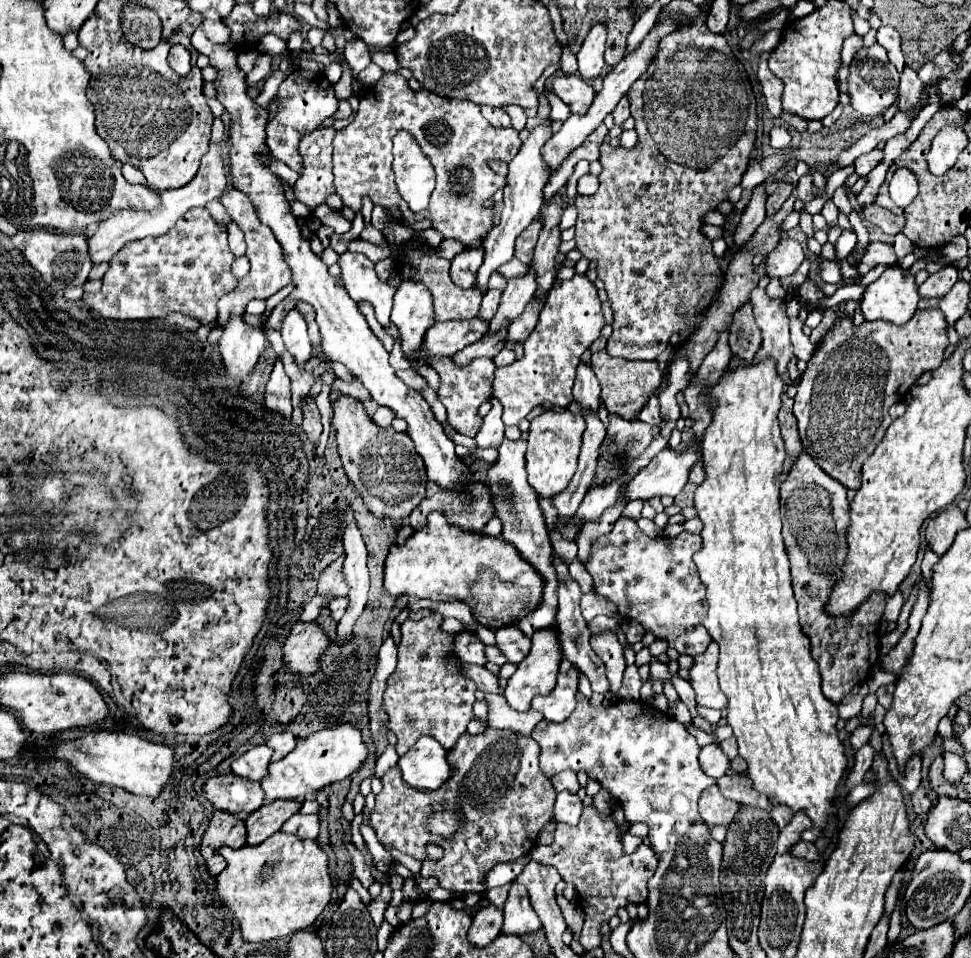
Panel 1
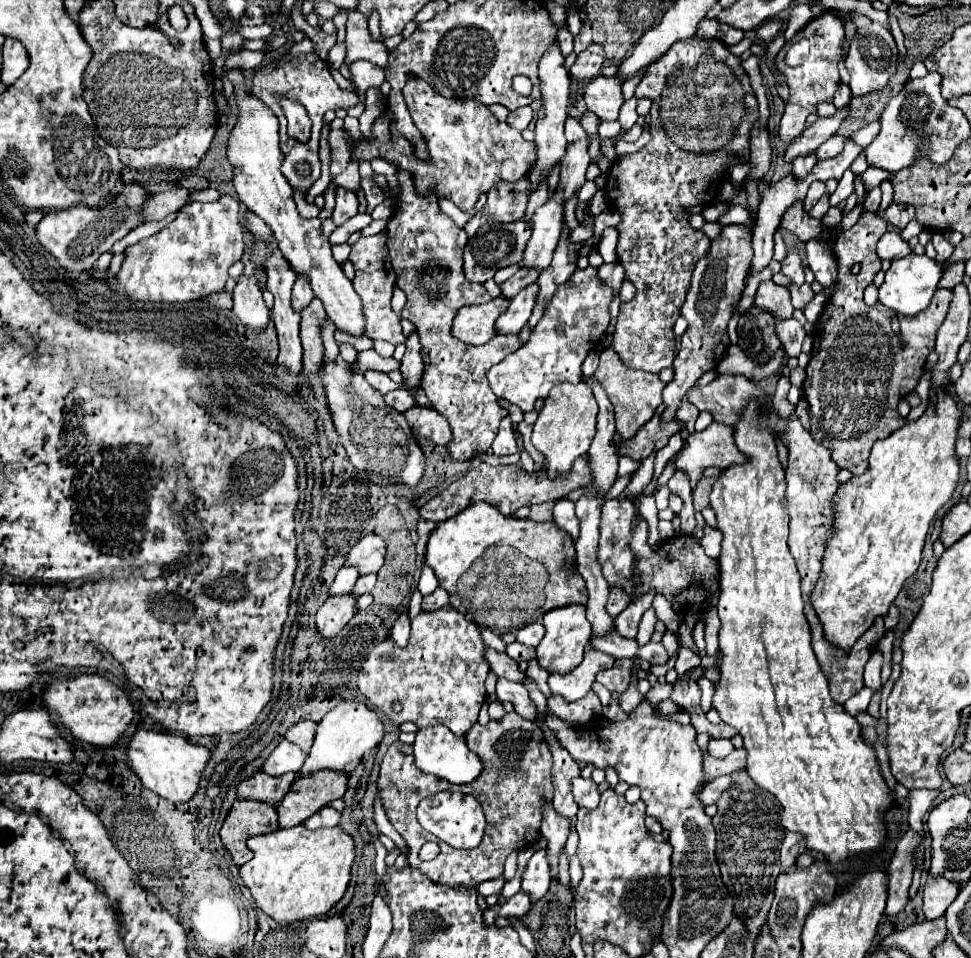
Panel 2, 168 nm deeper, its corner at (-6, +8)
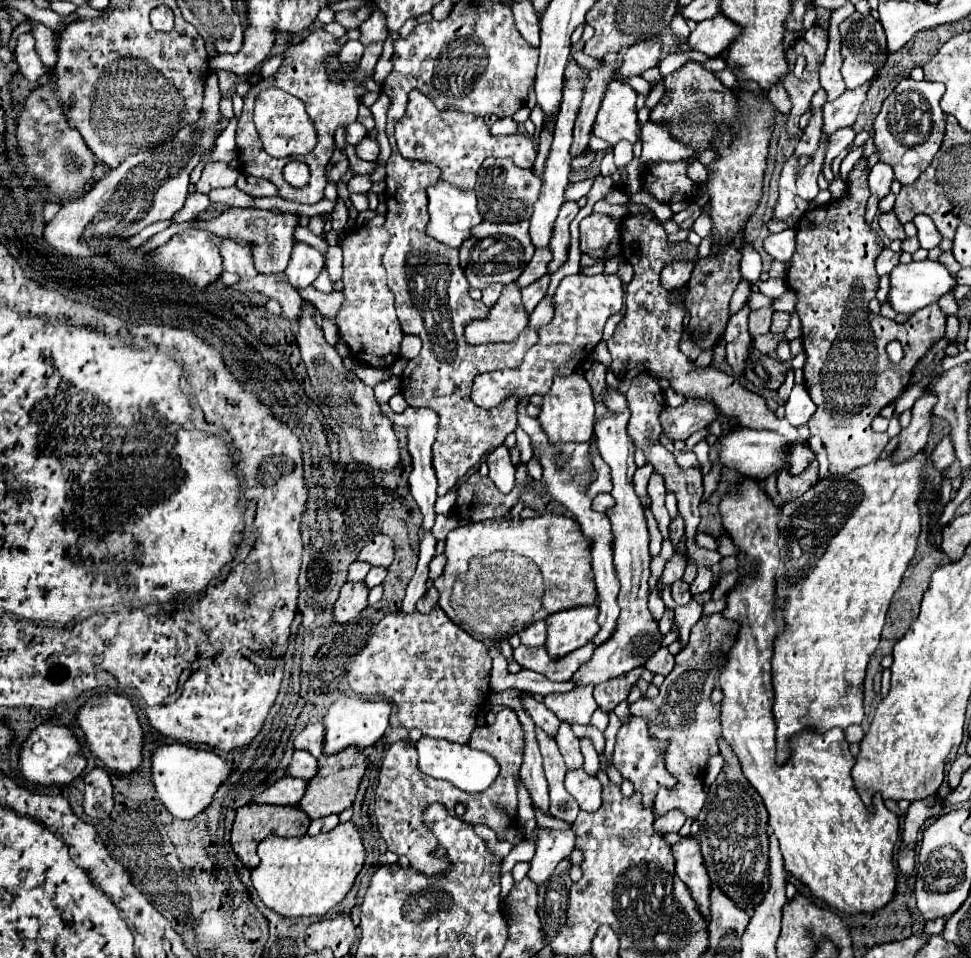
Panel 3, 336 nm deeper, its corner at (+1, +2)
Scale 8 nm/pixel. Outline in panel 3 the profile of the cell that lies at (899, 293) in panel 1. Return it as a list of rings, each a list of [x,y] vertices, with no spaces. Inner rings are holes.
[[[912,261],[908,265],[898,263],[894,267],[894,271],[890,273],[890,291],[888,291],[888,303],[892,305],[892,309],[896,313],[904,313],[904,315],[914,315],[916,311],[924,309],[930,303],[936,303],[944,293],[948,293],[954,287],[954,279],[948,273],[948,269],[938,263],[938,261]]]

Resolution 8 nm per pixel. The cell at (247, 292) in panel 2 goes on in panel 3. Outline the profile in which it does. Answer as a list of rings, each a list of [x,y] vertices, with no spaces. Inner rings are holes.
[[[228,239],[220,245],[220,255],[224,259],[224,269],[230,273],[236,273],[240,277],[256,277],[258,271],[254,271],[254,263],[250,259],[250,251],[246,247],[238,247],[238,243],[230,243]]]

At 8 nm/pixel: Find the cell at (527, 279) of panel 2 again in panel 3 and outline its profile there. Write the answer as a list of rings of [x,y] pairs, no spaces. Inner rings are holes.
[[[542,249],[542,251],[534,251],[532,261],[526,265],[526,269],[522,271],[522,275],[514,281],[520,289],[528,287],[530,283],[534,283],[536,279],[540,279],[542,275],[546,275],[546,263],[550,263],[550,249]]]

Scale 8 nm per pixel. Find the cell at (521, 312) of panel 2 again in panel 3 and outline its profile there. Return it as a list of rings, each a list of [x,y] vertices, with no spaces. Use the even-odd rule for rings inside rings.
[[[544,275],[542,279],[534,281],[530,287],[522,289],[522,303],[524,303],[524,309],[526,309],[526,315],[530,315],[534,311],[534,307],[540,303],[540,299],[544,297],[546,289],[548,289],[548,283],[550,283],[550,277]]]

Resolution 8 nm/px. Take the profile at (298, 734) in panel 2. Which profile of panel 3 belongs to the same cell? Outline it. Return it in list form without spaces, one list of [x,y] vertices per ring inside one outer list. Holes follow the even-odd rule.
[[[310,723],[298,733],[298,737],[294,739],[294,747],[304,749],[312,753],[314,757],[320,757],[322,755],[322,733],[324,733],[322,723]]]

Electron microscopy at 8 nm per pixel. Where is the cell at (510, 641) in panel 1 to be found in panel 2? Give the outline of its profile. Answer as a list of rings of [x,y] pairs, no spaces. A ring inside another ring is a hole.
[[[531,623],[531,625],[517,631],[517,641],[523,645],[537,647],[539,641],[543,639],[543,635],[545,635],[545,627],[541,623]]]

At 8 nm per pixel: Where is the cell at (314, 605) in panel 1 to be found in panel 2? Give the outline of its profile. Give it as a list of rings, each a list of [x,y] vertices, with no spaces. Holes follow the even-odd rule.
[[[343,567],[337,573],[337,577],[335,577],[335,581],[333,581],[331,589],[329,589],[331,595],[341,595],[341,593],[351,591],[353,585],[357,583],[357,579],[359,579],[359,571],[355,567]]]

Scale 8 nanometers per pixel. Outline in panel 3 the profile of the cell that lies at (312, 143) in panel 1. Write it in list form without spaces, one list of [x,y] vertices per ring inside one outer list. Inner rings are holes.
[[[365,137],[356,147],[357,156],[365,161],[375,161],[379,155],[379,145],[377,141]]]

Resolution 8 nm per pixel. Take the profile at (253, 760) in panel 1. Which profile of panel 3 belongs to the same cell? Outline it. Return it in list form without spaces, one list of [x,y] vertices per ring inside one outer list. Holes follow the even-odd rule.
[[[294,751],[292,761],[290,761],[288,769],[286,769],[286,775],[288,777],[300,777],[300,779],[306,781],[308,777],[314,777],[314,775],[310,775],[314,771],[318,771],[318,759],[312,757],[306,751]],[[298,773],[302,773],[302,775],[298,775]]]

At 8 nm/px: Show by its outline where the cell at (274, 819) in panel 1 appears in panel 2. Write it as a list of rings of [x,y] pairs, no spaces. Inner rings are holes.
[[[321,769],[321,773],[309,773],[309,777],[299,777],[277,807],[279,825],[301,825],[305,819],[309,819],[331,801],[341,799],[347,791],[347,779],[349,775],[345,771],[333,769]]]

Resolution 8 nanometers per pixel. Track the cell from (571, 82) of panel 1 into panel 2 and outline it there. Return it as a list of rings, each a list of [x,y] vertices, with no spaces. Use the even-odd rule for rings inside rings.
[[[597,75],[583,87],[583,99],[587,103],[587,109],[593,111],[601,121],[617,121],[619,109],[625,101],[621,85],[623,81],[617,81],[615,77]]]

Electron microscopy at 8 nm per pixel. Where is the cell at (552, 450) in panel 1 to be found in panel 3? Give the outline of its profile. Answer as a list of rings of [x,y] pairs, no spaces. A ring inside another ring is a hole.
[[[568,375],[554,379],[550,391],[544,395],[544,403],[538,415],[542,431],[548,435],[552,445],[556,443],[586,443],[594,433],[594,401],[592,389],[584,375]]]

